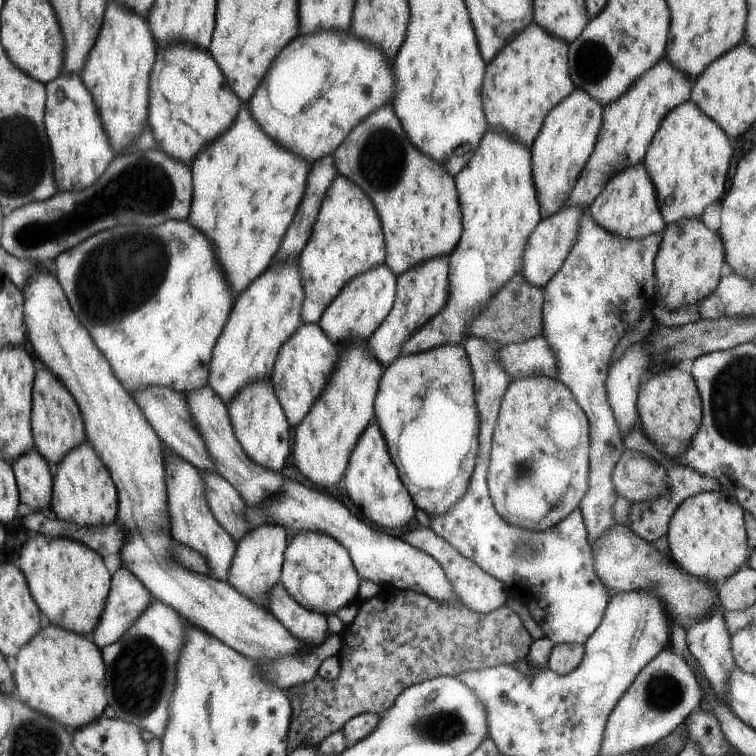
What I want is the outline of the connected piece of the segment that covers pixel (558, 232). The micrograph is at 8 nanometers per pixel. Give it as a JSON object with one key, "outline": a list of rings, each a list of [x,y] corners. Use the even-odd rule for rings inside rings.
{"outline":[[[568,206],[538,222],[538,226],[530,234],[530,238],[524,246],[524,252],[522,252],[522,270],[520,273],[530,286],[542,289],[545,284],[550,282],[552,276],[562,268],[566,256],[570,254],[570,250],[578,238],[580,218],[586,211],[582,206]]]}

